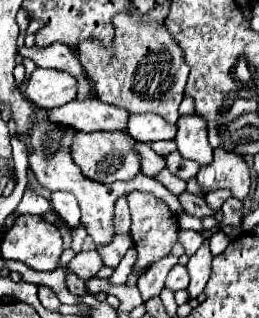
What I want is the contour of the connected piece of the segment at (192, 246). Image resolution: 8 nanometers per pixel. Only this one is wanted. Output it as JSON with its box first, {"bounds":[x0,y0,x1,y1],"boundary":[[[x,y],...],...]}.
{"bounds":[178,224,221,255],"boundary":[[[219,224],[216,229],[212,229],[212,231],[204,231],[202,235],[200,233],[196,233],[196,231],[180,231],[180,235],[178,235],[178,241],[186,247],[186,255],[194,255],[196,253],[196,249],[200,247],[200,243],[205,238],[210,238],[216,231],[221,230],[221,225]]]}

